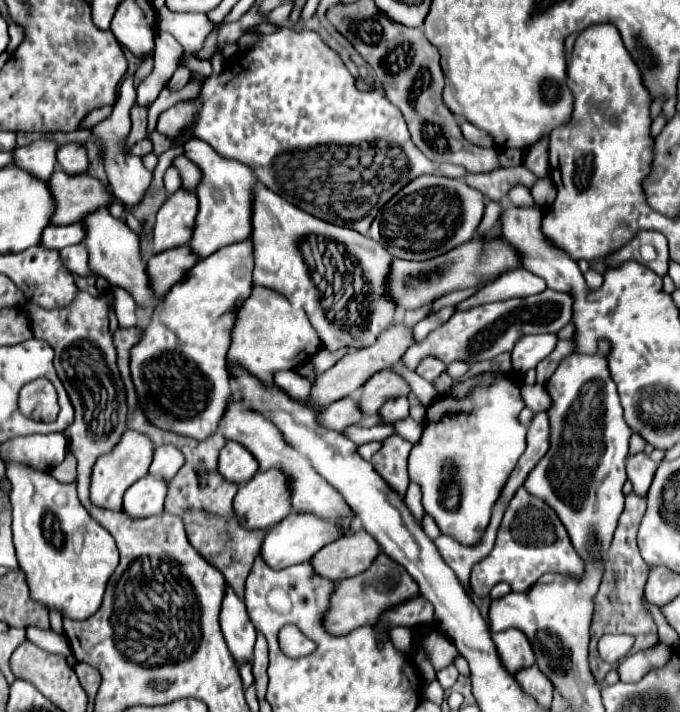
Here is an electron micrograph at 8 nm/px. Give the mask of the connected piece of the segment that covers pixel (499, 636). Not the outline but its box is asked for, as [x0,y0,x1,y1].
[493,628,535,676]

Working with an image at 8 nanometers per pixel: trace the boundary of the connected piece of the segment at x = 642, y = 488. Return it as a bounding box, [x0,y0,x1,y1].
[627,452,657,496]

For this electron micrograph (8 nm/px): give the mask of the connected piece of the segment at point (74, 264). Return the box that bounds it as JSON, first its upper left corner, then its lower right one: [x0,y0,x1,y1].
[61,244,89,276]

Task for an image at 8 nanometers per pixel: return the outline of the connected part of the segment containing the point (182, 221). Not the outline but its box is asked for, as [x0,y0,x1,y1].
[153,190,195,254]

